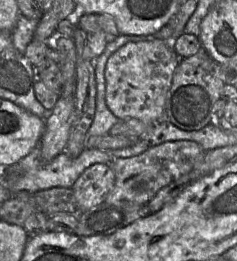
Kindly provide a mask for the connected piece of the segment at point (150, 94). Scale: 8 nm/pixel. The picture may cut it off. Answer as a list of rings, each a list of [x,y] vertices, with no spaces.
[[[153,39],[123,45],[106,63],[105,97],[108,108],[119,120],[136,119],[152,123],[163,119],[173,73],[180,59],[171,41]]]

